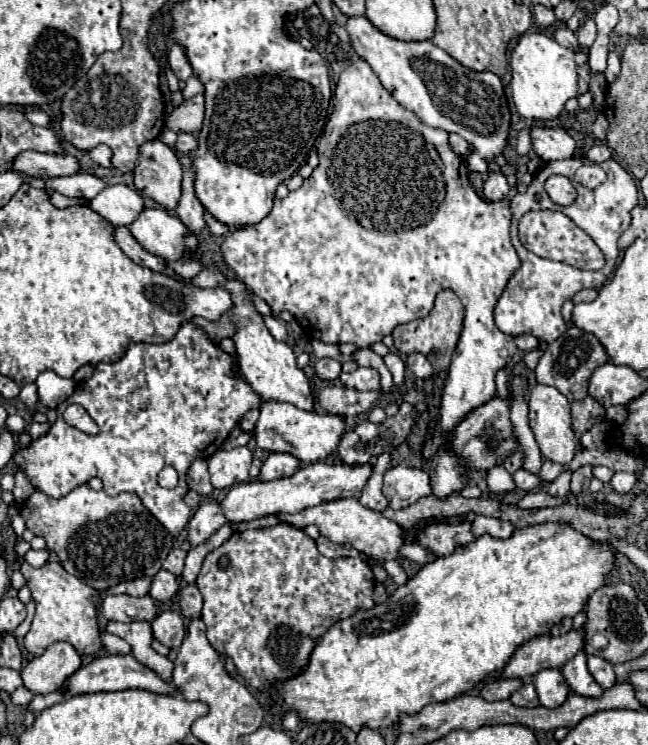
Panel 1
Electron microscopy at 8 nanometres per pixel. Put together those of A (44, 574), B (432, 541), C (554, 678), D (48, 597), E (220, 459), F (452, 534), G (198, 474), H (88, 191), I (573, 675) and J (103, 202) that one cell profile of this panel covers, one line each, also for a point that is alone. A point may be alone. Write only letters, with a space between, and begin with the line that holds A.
A D
B F
C
E
G
H
I
J

